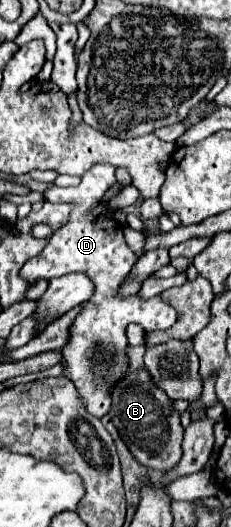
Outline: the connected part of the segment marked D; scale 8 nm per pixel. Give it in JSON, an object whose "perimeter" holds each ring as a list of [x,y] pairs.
{"perimeter":[[[99,164],[93,166],[83,178],[81,184],[75,188],[59,188],[51,186],[43,192],[47,200],[53,202],[75,202],[75,210],[71,212],[71,218],[65,226],[53,232],[49,244],[43,248],[43,252],[31,260],[27,260],[21,268],[21,276],[27,282],[35,282],[41,278],[53,278],[63,276],[69,272],[87,272],[97,282],[97,290],[93,298],[85,304],[83,312],[75,318],[75,326],[71,326],[71,338],[69,344],[63,348],[63,360],[67,364],[67,376],[79,386],[79,394],[83,394],[87,402],[87,412],[101,418],[109,412],[111,398],[109,392],[115,386],[115,382],[127,374],[129,360],[123,356],[127,348],[125,328],[129,324],[139,324],[145,330],[165,330],[175,324],[175,310],[171,306],[165,306],[159,296],[151,300],[139,300],[139,296],[131,298],[119,298],[117,288],[119,282],[129,274],[133,262],[137,260],[135,254],[129,250],[123,238],[123,226],[113,218],[87,218],[83,212],[85,208],[93,208],[103,192],[115,182],[115,170],[117,166],[111,164]]]}

